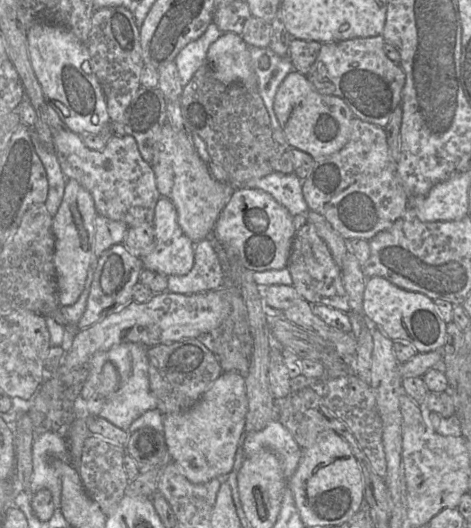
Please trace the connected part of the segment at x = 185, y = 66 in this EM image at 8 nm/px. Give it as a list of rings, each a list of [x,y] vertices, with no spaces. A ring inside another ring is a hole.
[[[211,23],[201,37],[187,44],[179,52],[175,58],[175,63],[182,87],[186,86],[195,72],[207,63],[207,52],[210,45],[222,34],[223,32],[216,25]]]

